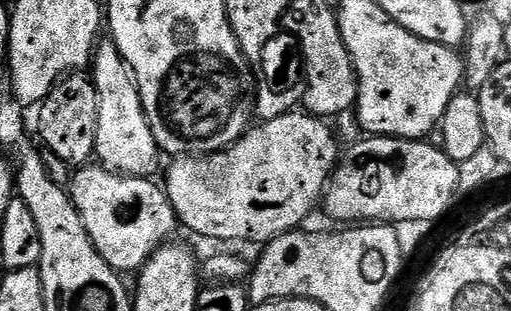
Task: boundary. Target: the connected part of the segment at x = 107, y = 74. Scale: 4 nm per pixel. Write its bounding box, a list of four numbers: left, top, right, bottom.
[91,39,159,177]

